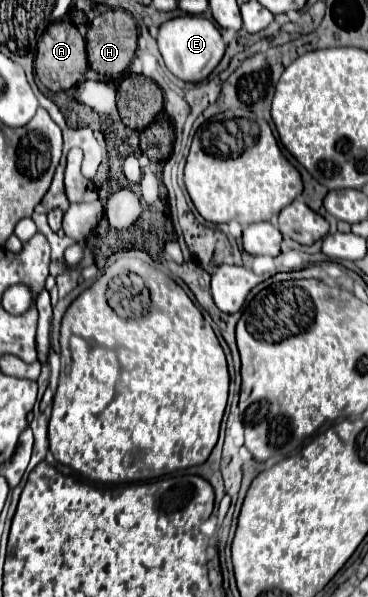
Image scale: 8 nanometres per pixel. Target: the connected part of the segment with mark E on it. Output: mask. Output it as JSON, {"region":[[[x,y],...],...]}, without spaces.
{"region":[[[180,16],[164,22],[158,32],[158,48],[166,68],[184,82],[202,82],[220,64],[226,44],[218,28],[202,16]]]}

